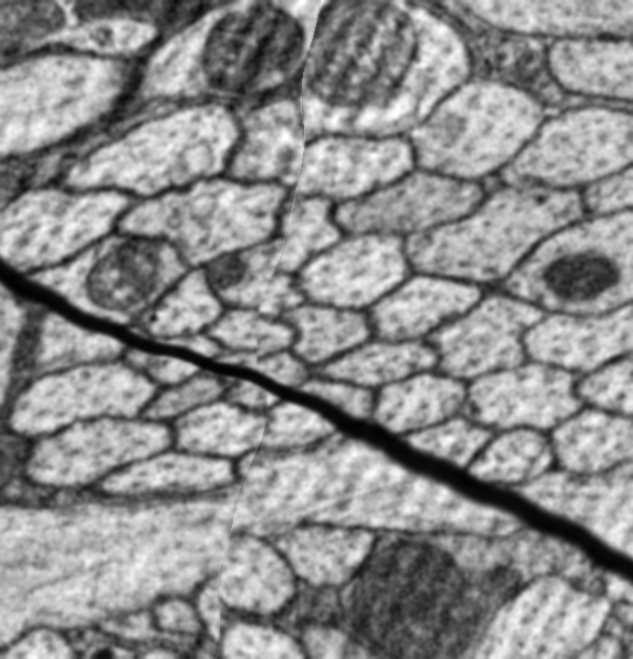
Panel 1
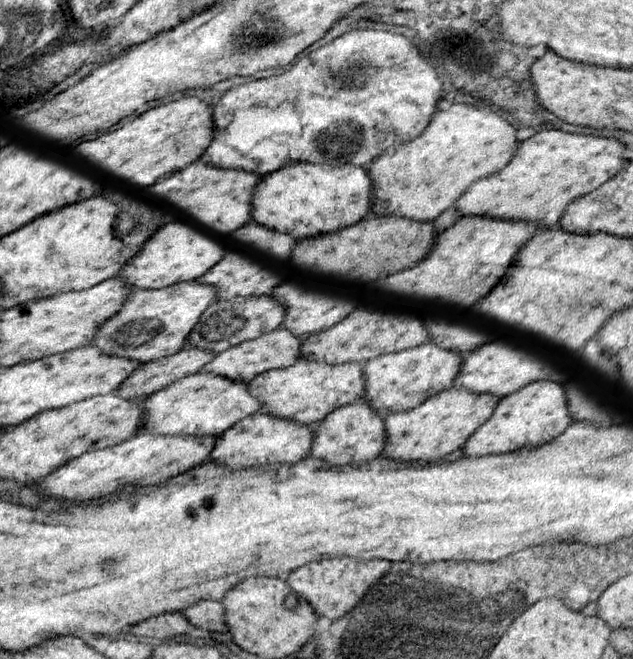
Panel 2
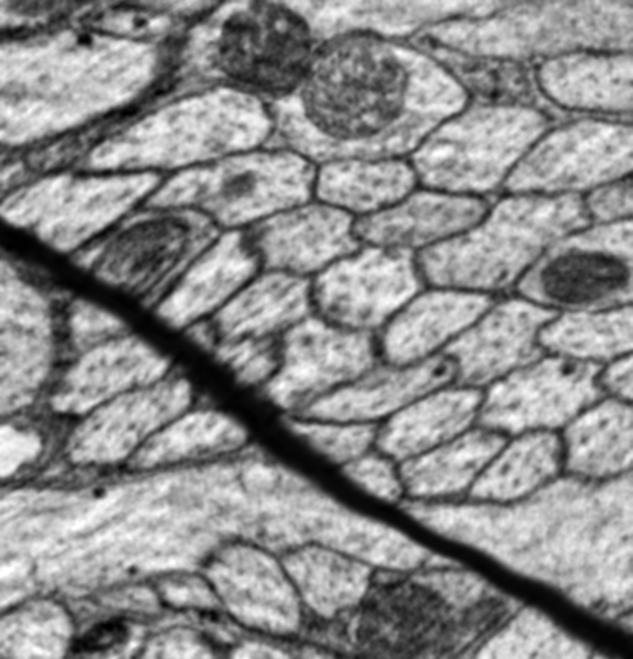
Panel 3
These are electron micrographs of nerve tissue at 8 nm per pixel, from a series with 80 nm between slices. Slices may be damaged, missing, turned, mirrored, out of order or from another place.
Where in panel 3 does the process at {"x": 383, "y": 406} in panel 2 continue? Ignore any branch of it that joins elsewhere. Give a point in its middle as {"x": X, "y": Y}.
{"x": 433, "y": 421}

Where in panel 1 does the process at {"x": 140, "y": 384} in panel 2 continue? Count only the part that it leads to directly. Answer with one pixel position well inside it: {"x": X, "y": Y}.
{"x": 197, "y": 391}

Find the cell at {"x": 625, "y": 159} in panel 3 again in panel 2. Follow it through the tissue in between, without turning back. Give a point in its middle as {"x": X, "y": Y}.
{"x": 551, "y": 169}

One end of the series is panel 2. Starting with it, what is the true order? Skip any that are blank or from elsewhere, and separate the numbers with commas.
2, 1, 3

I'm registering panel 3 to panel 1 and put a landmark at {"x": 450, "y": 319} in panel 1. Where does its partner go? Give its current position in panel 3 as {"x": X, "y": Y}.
{"x": 456, "y": 331}

